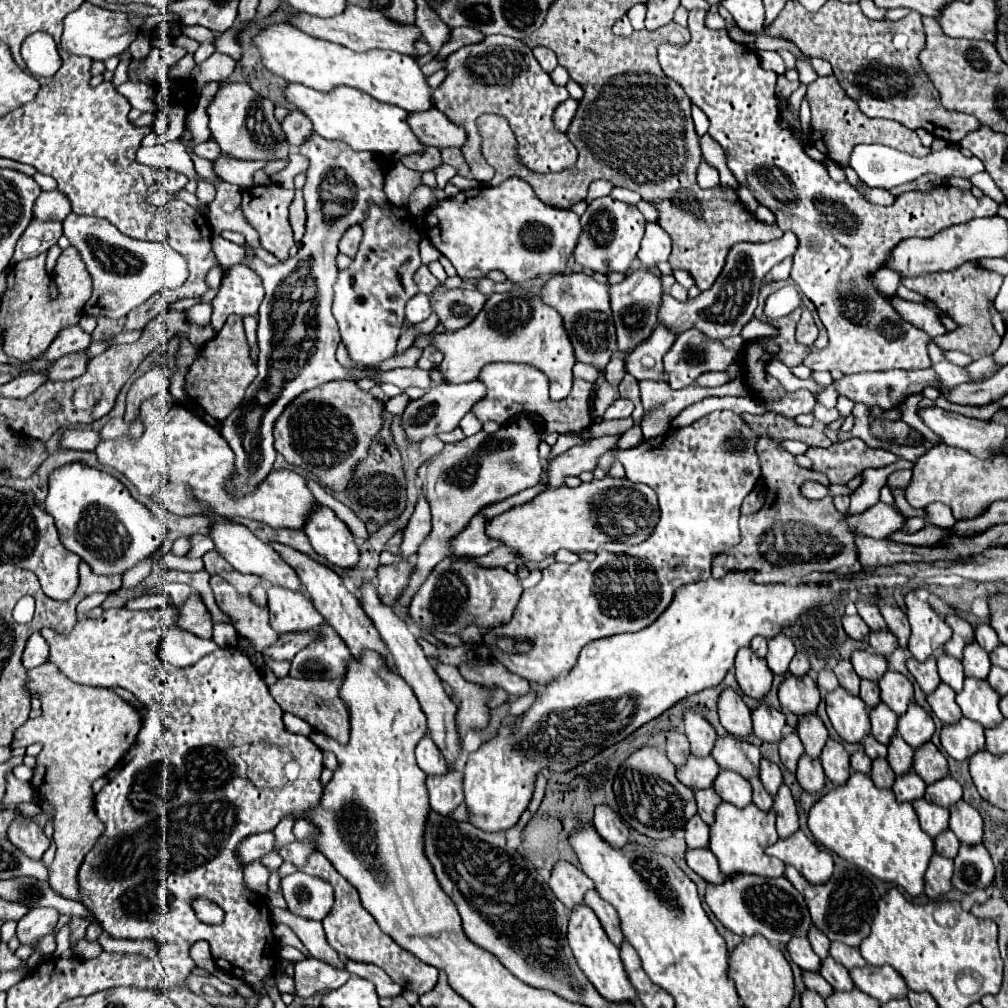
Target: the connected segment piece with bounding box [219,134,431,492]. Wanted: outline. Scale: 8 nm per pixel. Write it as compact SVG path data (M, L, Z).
M311 134L301 146L299 154L309 158L307 182L303 186L305 210L307 210L307 232L299 244L299 252L289 260L267 266L261 260L253 260L249 266L261 276L265 298L259 306L259 374L251 382L245 402L221 422L221 434L231 444L237 456L239 480L235 488L241 492L251 492L273 468L275 448L273 448L273 424L283 412L283 408L303 394L323 382L345 378L369 378L377 384L391 382L401 390L411 386L429 390L429 372L421 368L395 368L395 370L371 370L371 368L343 368L335 360L337 344L341 342L337 322L333 318L333 286L337 282L337 242L345 230L353 224L365 220L365 210L369 206L385 206L385 172L387 166L375 158L371 152L355 152L345 142L325 140L319 134Z

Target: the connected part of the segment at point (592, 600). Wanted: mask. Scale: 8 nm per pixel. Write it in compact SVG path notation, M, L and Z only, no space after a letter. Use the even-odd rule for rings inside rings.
M721 410L721 412L711 412L703 416L691 426L669 430L667 434L657 436L653 440L643 440L635 448L621 450L615 446L613 450L607 450L603 458L597 460L597 468L603 468L607 472L613 460L619 460L625 466L627 478L631 482L643 482L655 490L659 498L661 518L653 534L645 542L631 546L631 552L613 554L613 552L601 550L593 562L585 562L585 560L579 560L577 564L555 562L543 568L541 582L535 588L523 592L515 618L509 624L501 624L487 634L487 644L491 646L491 650L495 650L495 660L499 660L505 668L509 668L509 672L523 676L529 682L535 682L539 686L547 686L561 674L563 676L569 674L569 670L577 664L577 656L585 644L589 644L591 640L599 640L599 638L621 634L621 632L643 630L645 626L655 622L661 616L661 612L665 612L665 608L673 600L673 592L681 584L709 578L713 556L741 542L739 508L743 498L753 490L761 474L755 442L757 442L757 434L747 428L741 416L729 410ZM499 636L511 638L515 644L521 644L527 640L531 644L531 650L503 652L497 648Z

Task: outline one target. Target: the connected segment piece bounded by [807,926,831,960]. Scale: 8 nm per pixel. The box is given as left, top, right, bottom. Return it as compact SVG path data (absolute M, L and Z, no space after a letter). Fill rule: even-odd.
M815 926L809 930L809 942L811 942L811 946L813 946L813 950L819 954L819 958L821 960L825 960L827 956L829 956L829 938L821 932L821 930L817 930Z

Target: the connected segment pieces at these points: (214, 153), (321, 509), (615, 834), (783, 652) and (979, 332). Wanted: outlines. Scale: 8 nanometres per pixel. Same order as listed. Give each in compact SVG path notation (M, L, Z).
M209 138L209 140L201 142L201 144L195 148L195 152L197 152L199 156L203 156L203 158L209 158L209 160L217 160L217 158L221 156L219 144L217 144L213 138Z
M317 504L317 510L313 510L309 522L305 522L303 532L313 550L325 556L329 562L341 568L353 568L357 564L359 550L353 542L353 534L331 508Z
M599 804L593 812L593 824L603 840L607 840L613 848L621 848L629 842L629 830L613 812L611 806Z
M777 634L769 640L769 652L767 652L767 666L773 674L785 674L789 670L789 662L795 656L795 646L785 634Z
M965 262L963 266L959 266L951 272L931 272L931 274L921 274L921 276L903 280L905 288L919 292L927 300L931 300L943 314L951 316L957 322L957 330L935 338L937 346L943 350L965 352L973 360L989 356L999 348L999 334L995 332L995 328L991 324L991 314L987 310L987 304L999 292L1001 282L1003 282L1001 274L983 270L971 262Z

